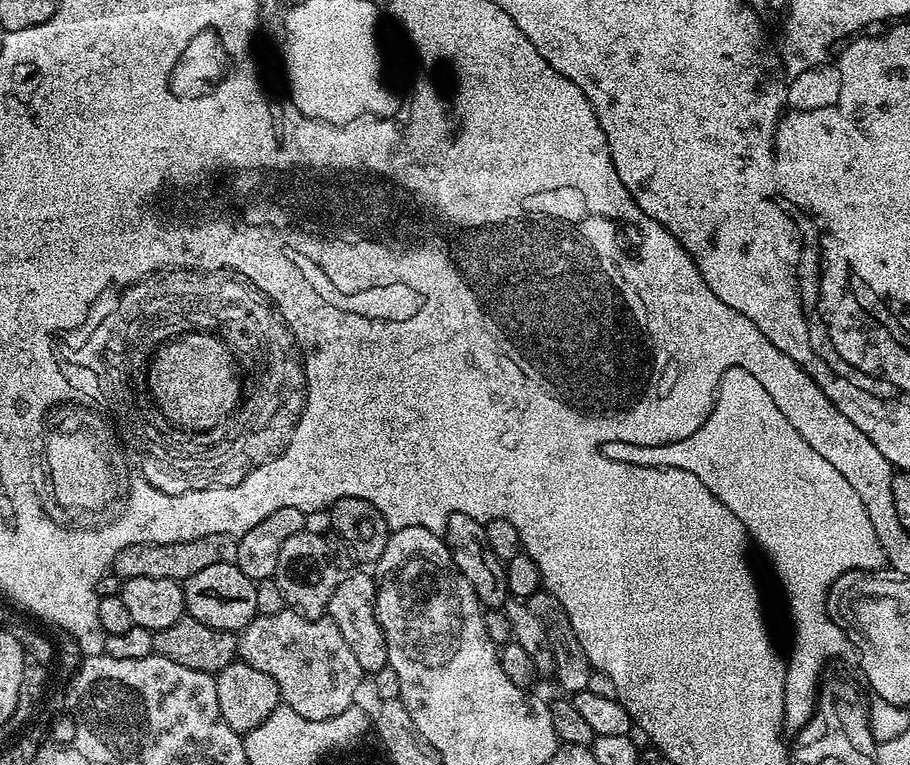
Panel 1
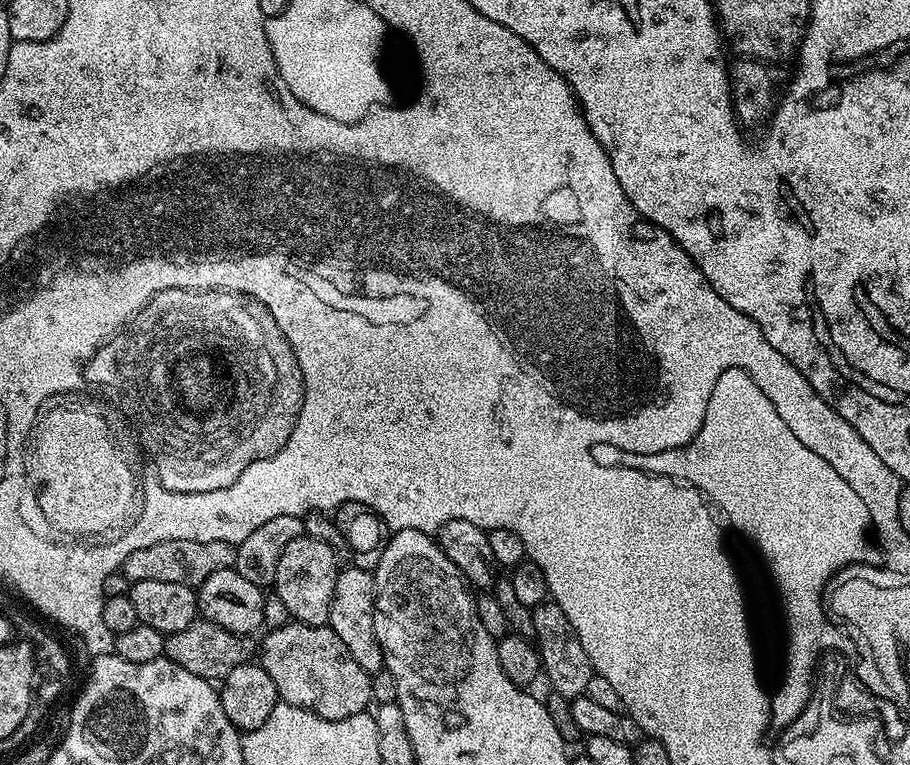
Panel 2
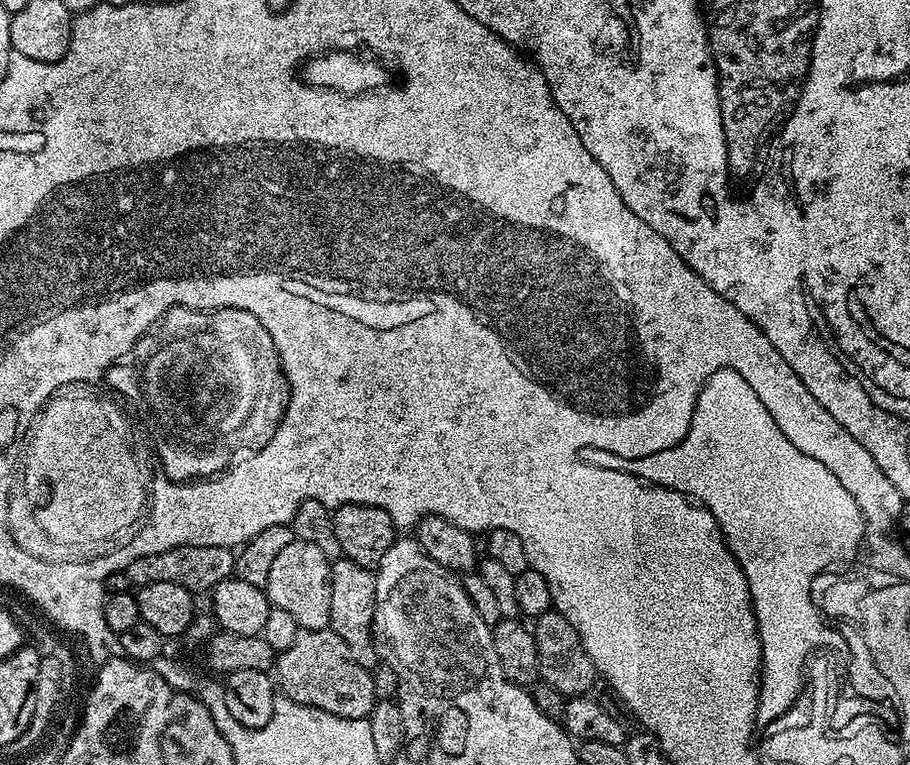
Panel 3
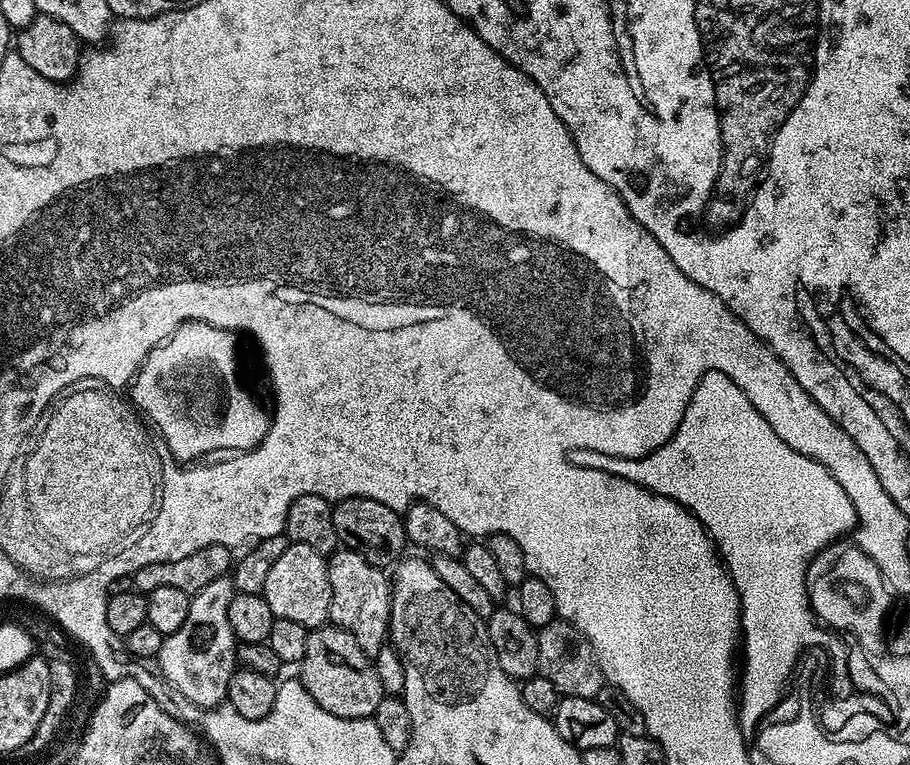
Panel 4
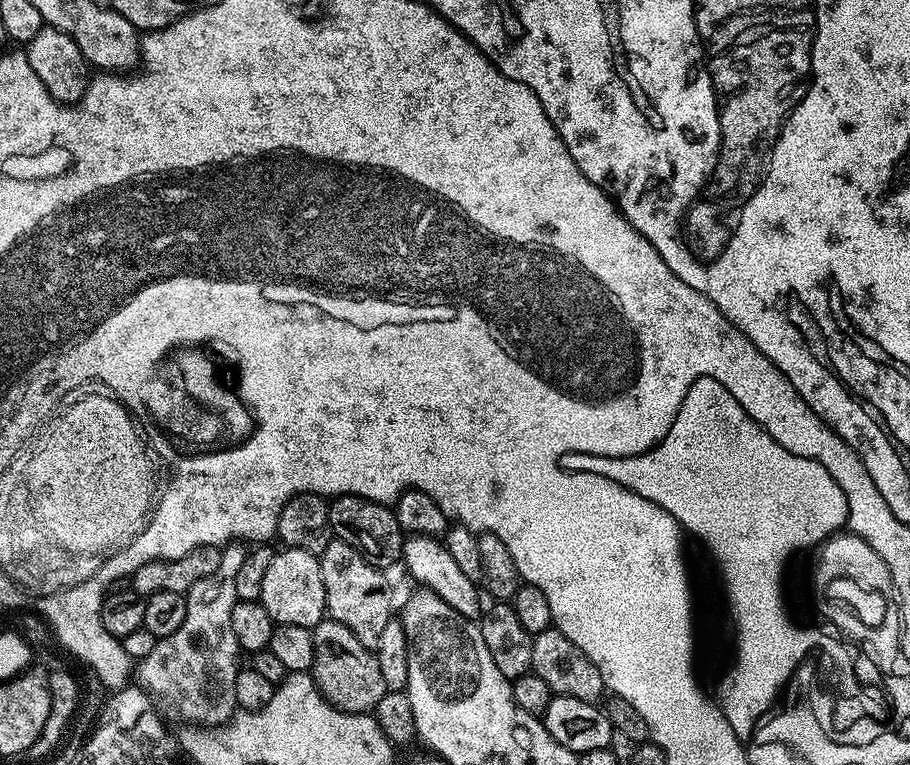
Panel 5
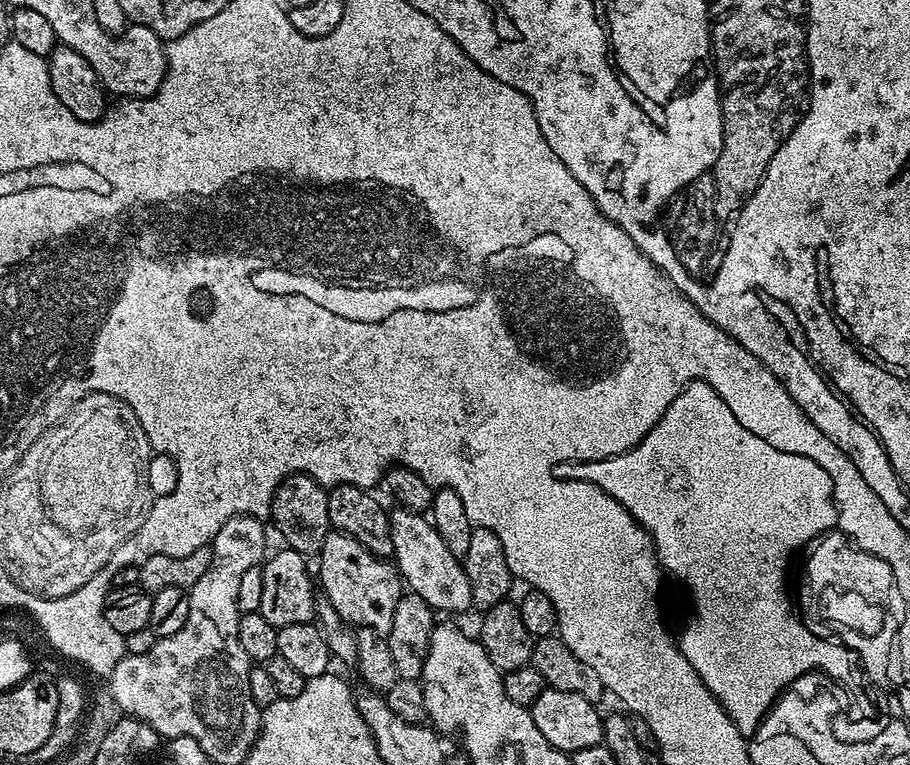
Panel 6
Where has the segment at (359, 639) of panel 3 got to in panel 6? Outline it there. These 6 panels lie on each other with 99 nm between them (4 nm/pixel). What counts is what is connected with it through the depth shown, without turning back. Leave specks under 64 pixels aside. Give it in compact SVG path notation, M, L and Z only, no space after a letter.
M335 530L329 531L318 554L319 560L318 584L322 589L323 599L334 606L341 621L345 625L353 624L348 625L353 629L368 628L364 630L381 638L387 637L390 622L394 622L394 606L398 606L402 595L402 577L399 571L387 559L370 554L366 546Z

